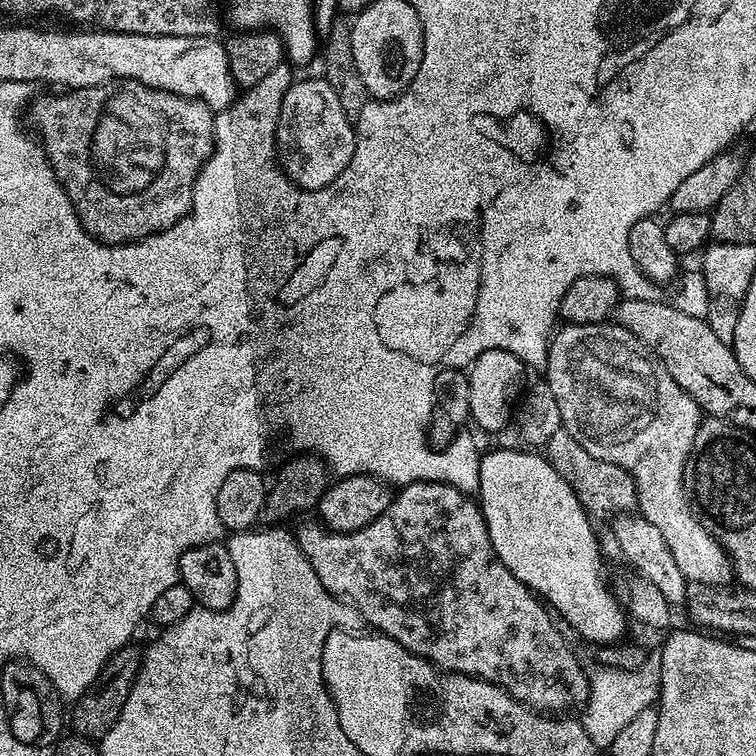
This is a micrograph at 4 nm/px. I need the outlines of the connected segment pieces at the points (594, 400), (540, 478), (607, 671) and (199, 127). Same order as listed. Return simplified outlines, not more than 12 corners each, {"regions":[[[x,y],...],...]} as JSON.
{"regions":[[[618,323],[564,324],[563,431],[634,478],[685,580],[732,559],[686,487],[702,409]],[[480,456],[502,566],[582,639],[626,612],[593,517],[548,459]],[[661,655],[591,673],[582,716],[597,750],[660,698]],[[112,80],[33,99],[82,226],[132,244],[192,208],[200,100]]]}

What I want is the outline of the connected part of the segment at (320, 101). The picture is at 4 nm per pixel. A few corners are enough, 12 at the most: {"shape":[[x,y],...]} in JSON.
{"shape":[[297,79],[282,98],[276,151],[311,192],[354,158],[357,129],[336,90]]}

